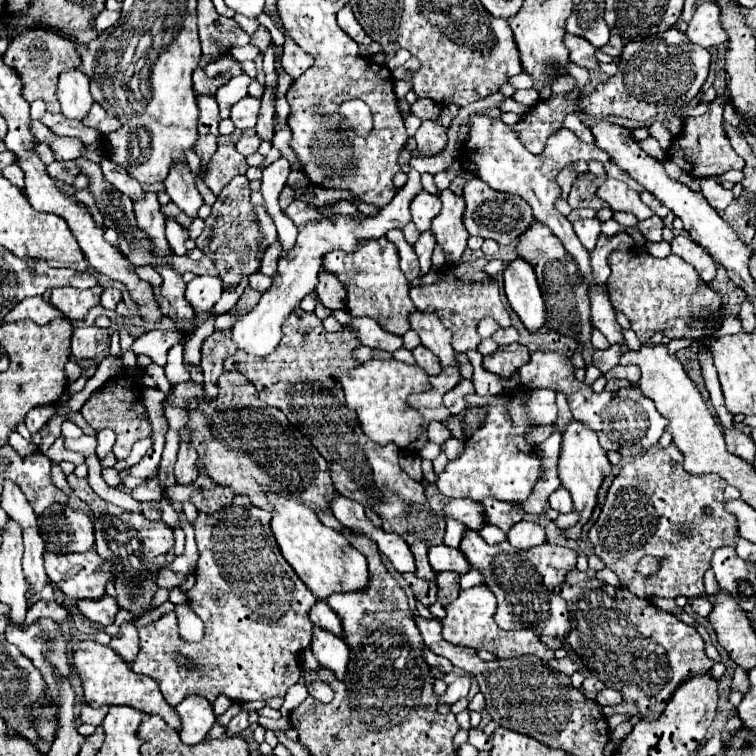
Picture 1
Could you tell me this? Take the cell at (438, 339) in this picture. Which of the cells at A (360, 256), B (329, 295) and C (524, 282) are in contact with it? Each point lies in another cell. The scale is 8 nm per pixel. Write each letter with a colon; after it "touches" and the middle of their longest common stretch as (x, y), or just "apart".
A: touches (407, 318)
B: apart
C: apart

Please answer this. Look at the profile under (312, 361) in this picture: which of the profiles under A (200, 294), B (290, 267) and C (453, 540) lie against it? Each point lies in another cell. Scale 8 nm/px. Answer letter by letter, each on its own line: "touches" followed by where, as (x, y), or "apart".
A: apart
B: touches (277, 343)
C: touches (444, 530)

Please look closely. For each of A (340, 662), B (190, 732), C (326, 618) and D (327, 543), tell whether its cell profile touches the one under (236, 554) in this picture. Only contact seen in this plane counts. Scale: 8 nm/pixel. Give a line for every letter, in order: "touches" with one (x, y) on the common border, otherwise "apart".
A: touches (311, 635)
B: touches (196, 695)
C: touches (309, 611)
D: touches (287, 561)

